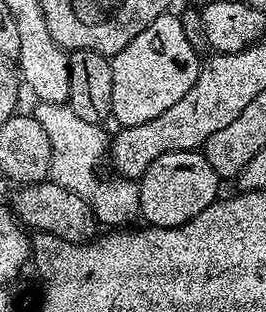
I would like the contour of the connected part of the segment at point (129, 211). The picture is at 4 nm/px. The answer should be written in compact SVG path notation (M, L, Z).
M38 102L31 115L45 128L51 147L50 171L48 178L55 185L65 187L80 195L91 206L96 222L109 229L119 229L134 224L140 213L140 187L132 178L112 177L103 179L97 176L97 165L109 149L109 135L97 124L78 118L68 104Z

